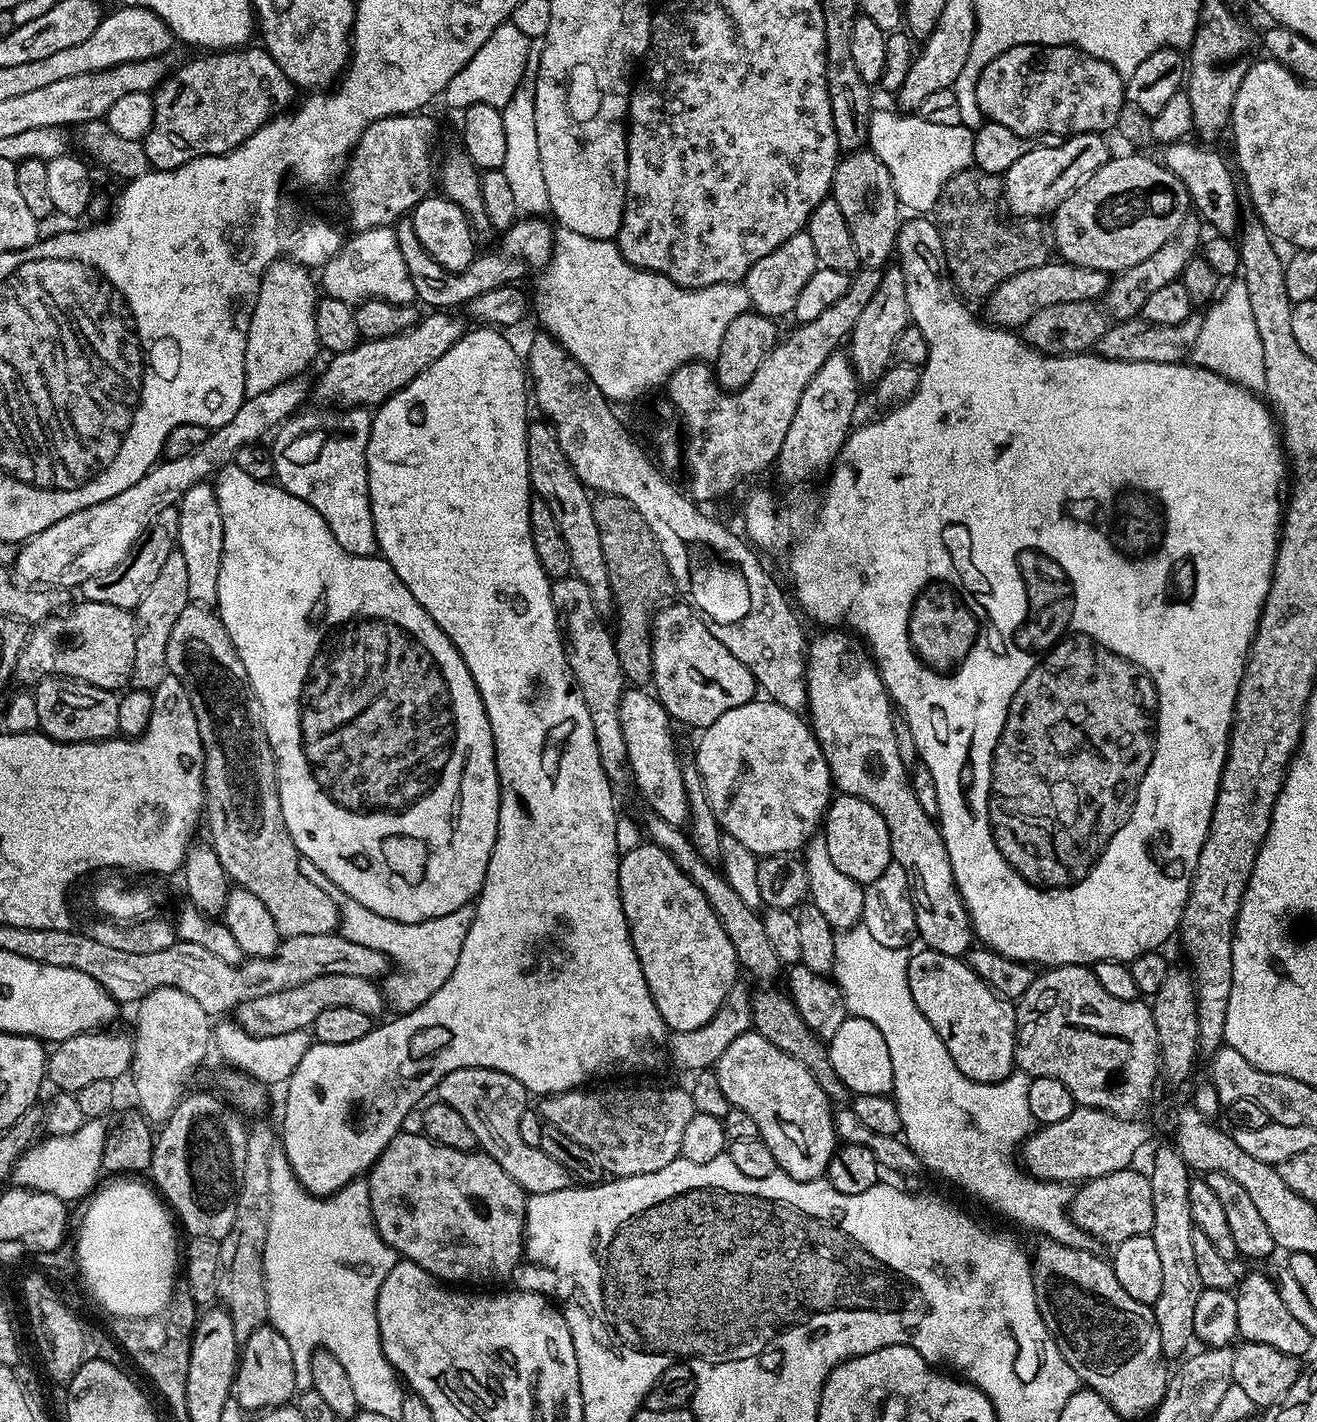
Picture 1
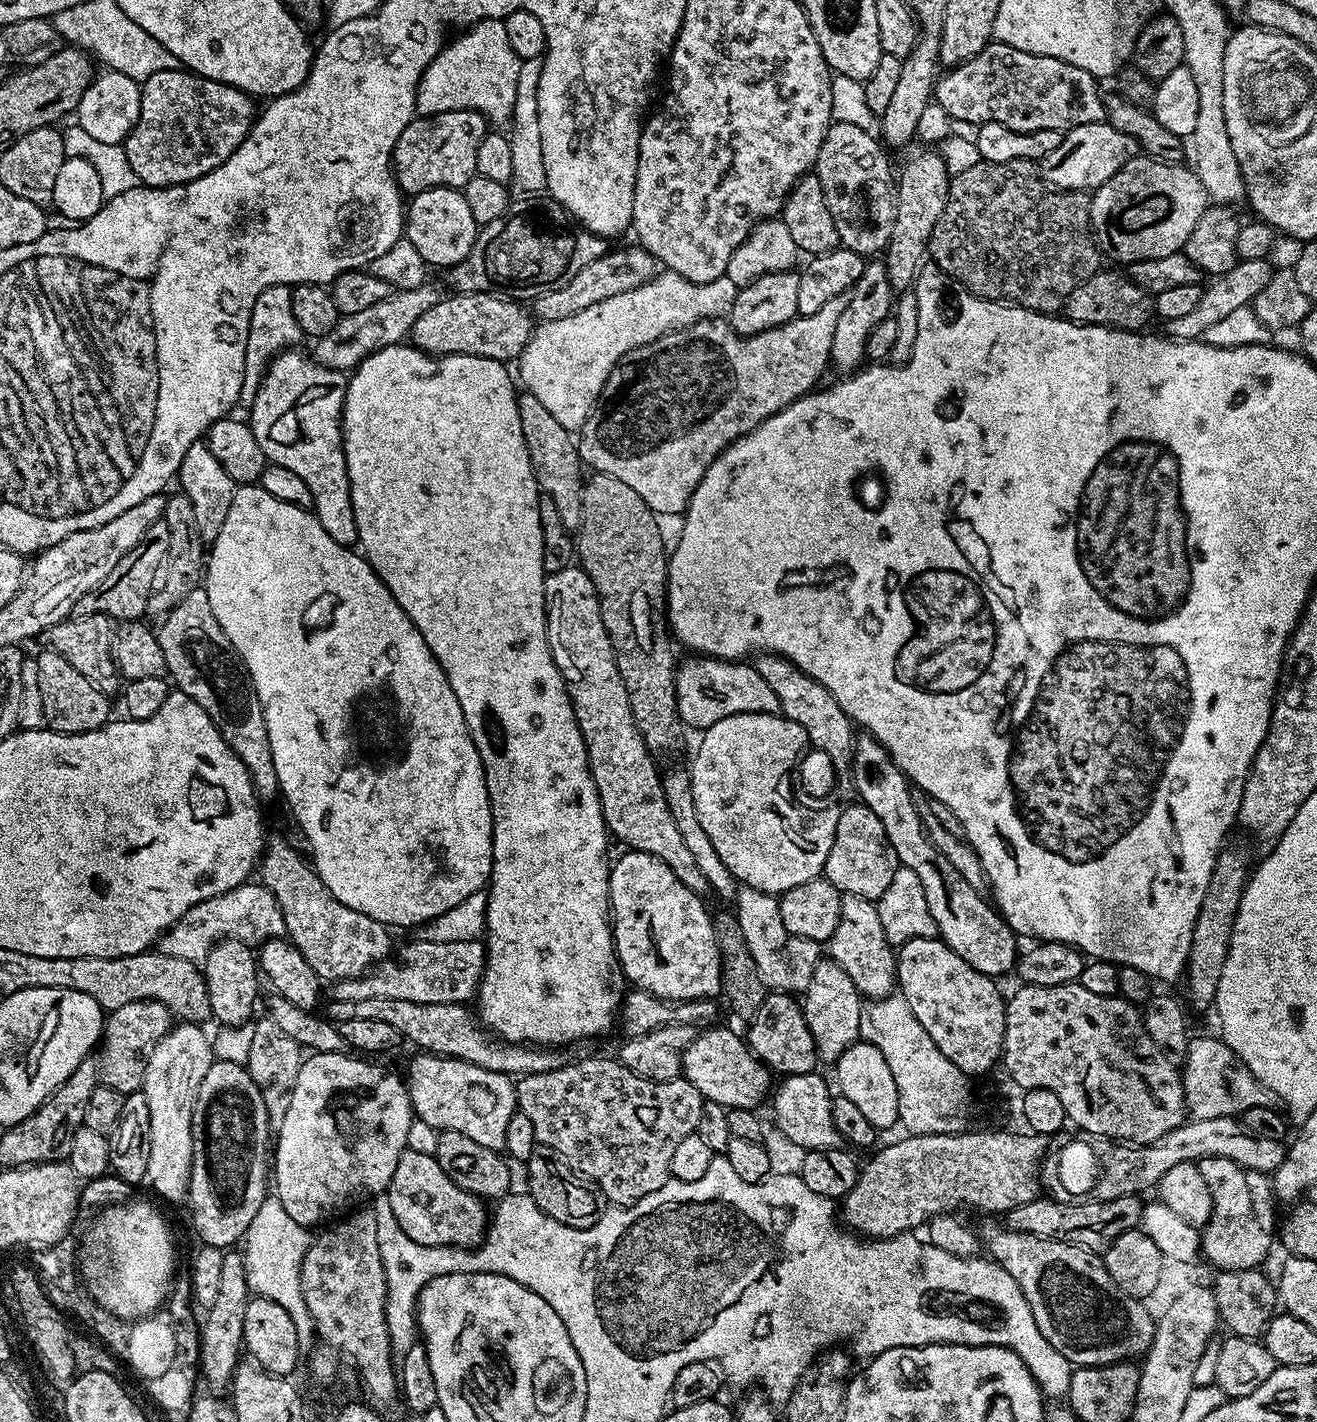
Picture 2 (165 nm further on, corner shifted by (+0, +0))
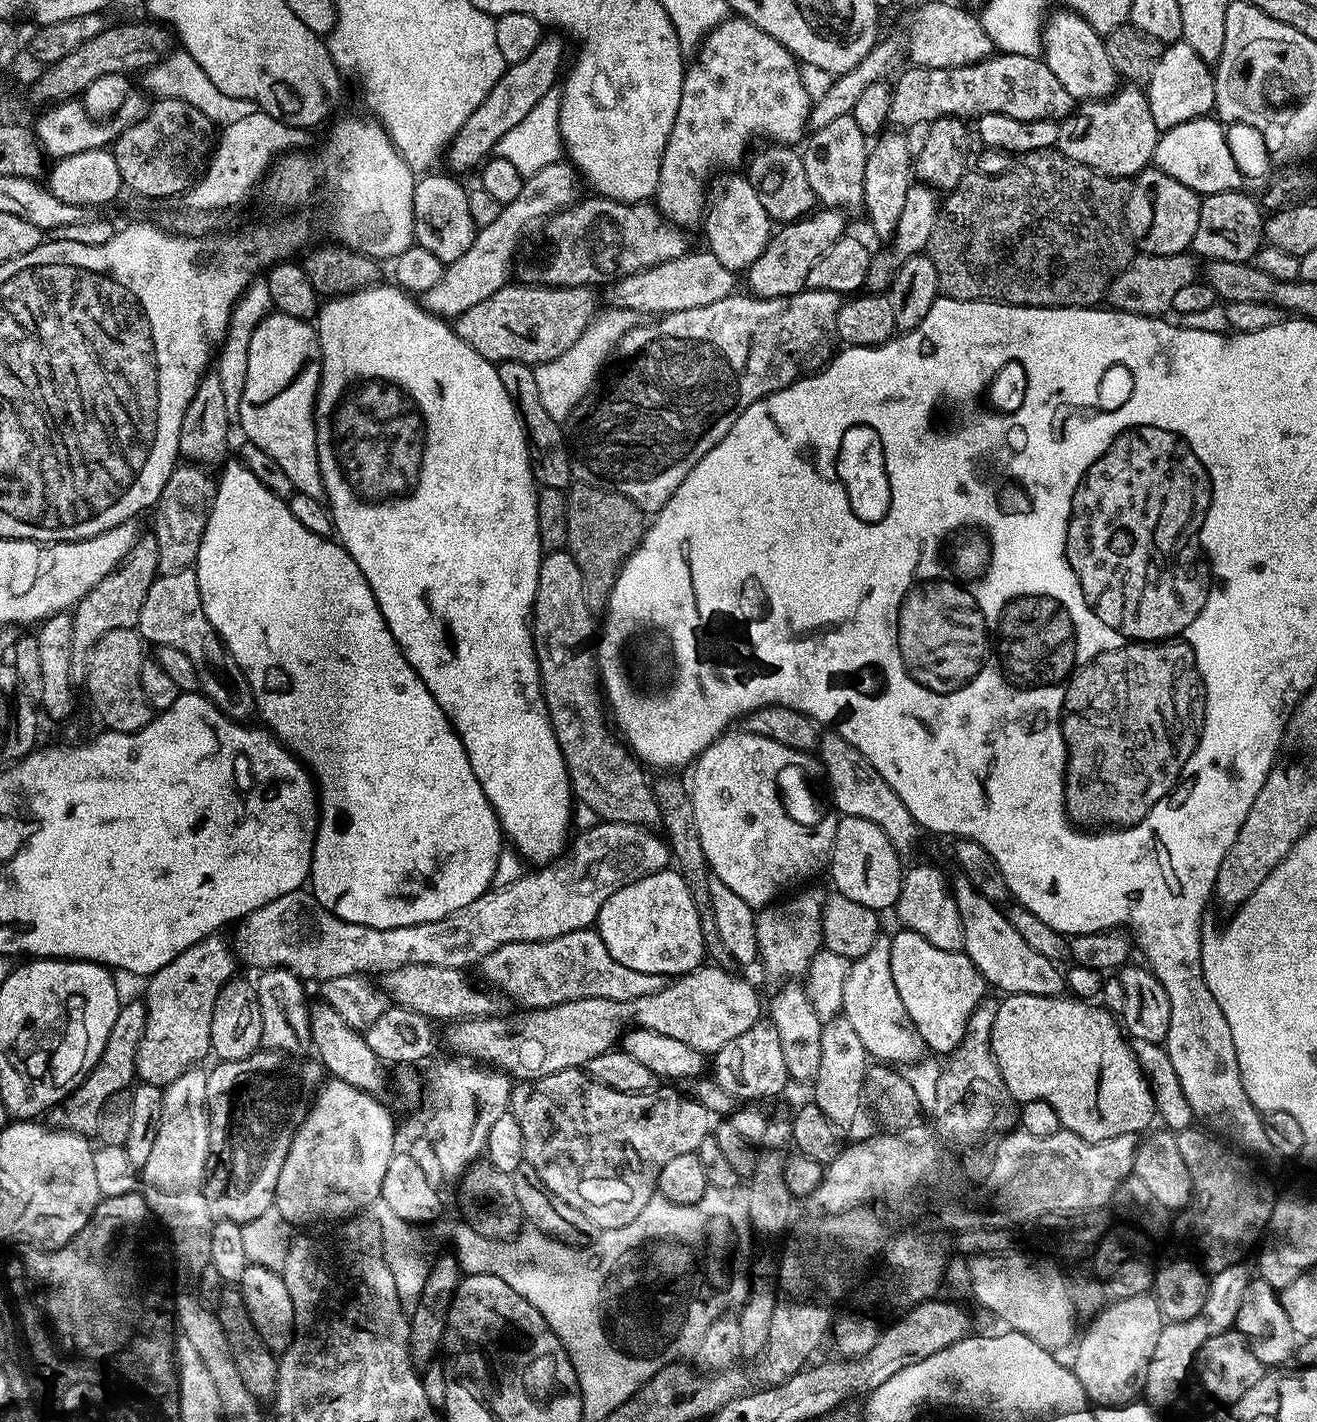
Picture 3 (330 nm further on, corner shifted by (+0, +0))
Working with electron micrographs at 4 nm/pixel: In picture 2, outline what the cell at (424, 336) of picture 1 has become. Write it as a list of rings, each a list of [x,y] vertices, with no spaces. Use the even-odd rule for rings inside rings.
[[[491,292],[451,295],[445,295],[414,322],[411,347],[427,352],[429,356],[477,356],[501,362],[515,361],[519,357],[534,331],[533,317],[523,303]]]

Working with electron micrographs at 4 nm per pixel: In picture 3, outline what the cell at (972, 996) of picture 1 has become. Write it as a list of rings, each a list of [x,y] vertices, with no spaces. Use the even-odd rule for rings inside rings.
[[[900,930],[897,936],[891,937],[891,942],[890,974],[894,974],[894,986],[898,986],[902,1006],[906,1006],[906,1014],[910,1014],[910,1022],[914,1022],[918,1034],[923,1038],[925,1049],[932,1051],[933,1048],[939,1054],[953,1052],[958,1042],[962,1042],[962,1034],[966,1034],[966,1022],[970,1022],[970,1014],[974,1014],[978,1002],[985,999],[984,976],[964,951],[938,950],[938,946],[930,946],[922,934]]]

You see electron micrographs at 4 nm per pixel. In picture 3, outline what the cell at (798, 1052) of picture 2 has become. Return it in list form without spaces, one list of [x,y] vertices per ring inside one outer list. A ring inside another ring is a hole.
[[[761,1022],[750,1026],[746,1034],[734,1038],[734,1042],[726,1042],[722,1050],[714,1053],[710,1064],[710,1075],[716,1080],[726,1094],[733,1096],[737,1102],[760,1102],[776,1096],[787,1084],[790,1077],[786,1070],[786,1058],[782,1058],[782,1042],[778,1042],[778,1034],[771,1023]]]

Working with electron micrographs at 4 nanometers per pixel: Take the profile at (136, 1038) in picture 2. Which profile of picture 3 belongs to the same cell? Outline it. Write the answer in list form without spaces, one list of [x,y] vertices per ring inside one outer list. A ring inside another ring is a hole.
[[[213,934],[199,940],[194,946],[182,950],[162,970],[152,973],[147,981],[148,993],[142,996],[146,1006],[146,1030],[138,1042],[136,1055],[136,1080],[142,1084],[165,1089],[174,1078],[187,1068],[197,1067],[200,1059],[212,1051],[210,1018],[218,994],[237,975],[237,957],[223,940],[223,935]]]

